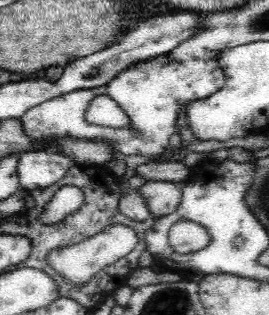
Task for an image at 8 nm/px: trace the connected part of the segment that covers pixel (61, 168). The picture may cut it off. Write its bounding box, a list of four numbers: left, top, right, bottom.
[18,151,74,193]

